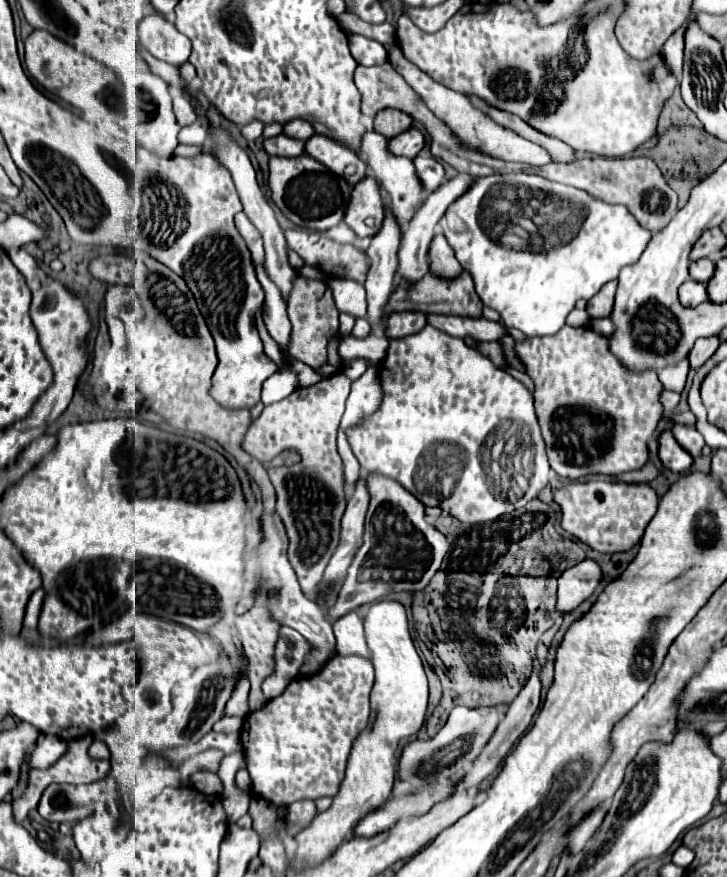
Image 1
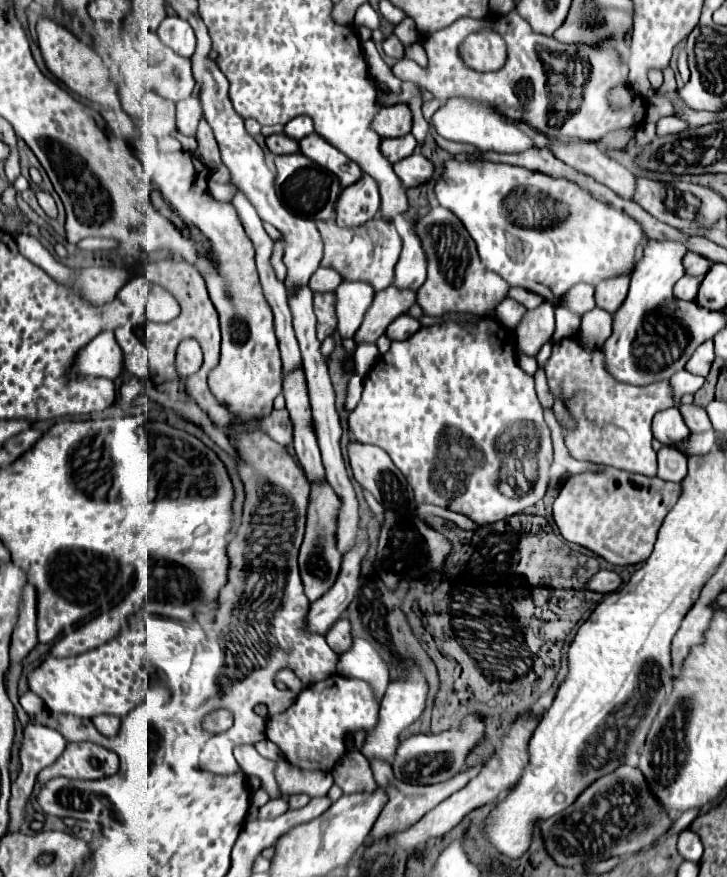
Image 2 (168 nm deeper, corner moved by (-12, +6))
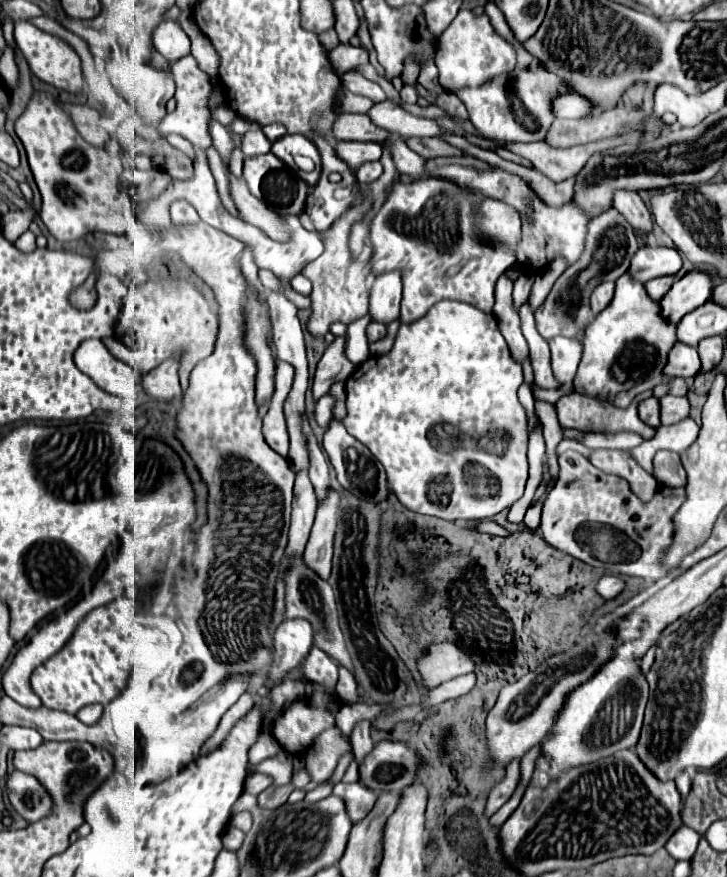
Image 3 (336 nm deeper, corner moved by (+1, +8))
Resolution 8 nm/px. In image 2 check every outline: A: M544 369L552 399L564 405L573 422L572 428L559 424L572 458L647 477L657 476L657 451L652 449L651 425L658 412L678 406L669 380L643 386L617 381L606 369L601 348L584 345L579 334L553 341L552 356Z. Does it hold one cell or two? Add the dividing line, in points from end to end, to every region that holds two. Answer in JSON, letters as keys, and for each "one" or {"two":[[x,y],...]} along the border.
{"A":"one"}

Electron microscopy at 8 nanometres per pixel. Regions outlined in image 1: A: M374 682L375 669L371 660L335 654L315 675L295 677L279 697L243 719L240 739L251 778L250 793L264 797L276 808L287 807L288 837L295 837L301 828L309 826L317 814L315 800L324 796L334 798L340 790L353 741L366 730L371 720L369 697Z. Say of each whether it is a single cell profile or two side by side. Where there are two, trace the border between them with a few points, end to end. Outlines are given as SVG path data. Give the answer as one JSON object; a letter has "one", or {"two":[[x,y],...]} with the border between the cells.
{"A":{"two":[[314,800],[311,798],[298,799],[287,808]]}}

